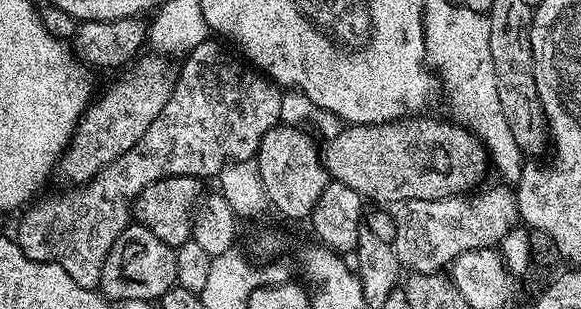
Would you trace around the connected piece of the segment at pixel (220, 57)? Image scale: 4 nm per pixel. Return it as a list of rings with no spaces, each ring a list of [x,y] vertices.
[[[207,40],[196,44],[196,48],[185,55],[183,62],[186,63],[181,63],[178,83],[168,104],[164,104],[160,116],[152,120],[148,132],[144,132],[144,136],[140,136],[140,140],[136,140],[136,144],[124,152],[124,156],[105,166],[86,185],[67,189],[67,194],[58,194],[55,198],[39,197],[21,211],[16,241],[24,256],[37,262],[60,264],[60,268],[64,268],[64,272],[68,272],[68,276],[80,284],[80,288],[95,289],[108,252],[112,252],[112,244],[116,244],[116,240],[126,231],[132,218],[133,204],[144,187],[172,176],[213,179],[230,163],[248,162],[257,155],[264,136],[268,136],[270,129],[282,122],[280,104],[284,90],[271,78],[247,65],[237,53],[229,54],[225,48],[221,41]]]

